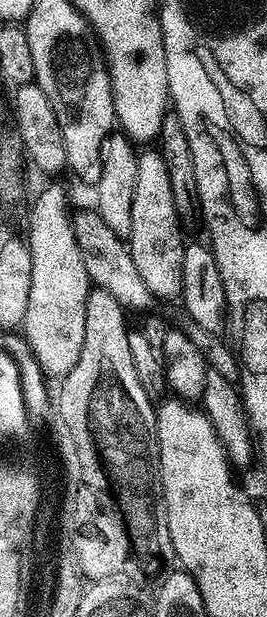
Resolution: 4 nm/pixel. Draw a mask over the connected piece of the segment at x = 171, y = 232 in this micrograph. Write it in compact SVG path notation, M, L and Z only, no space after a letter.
M146 148L139 152L136 163L136 191L132 194L132 227L128 248L140 278L152 287L153 296L177 298L182 287L182 264L186 250L182 241L183 222L176 215L168 167L157 148Z

